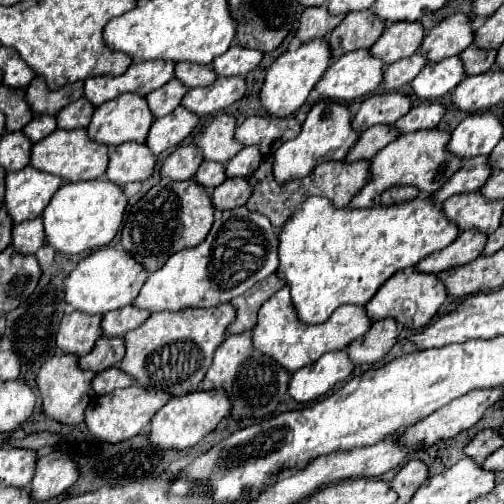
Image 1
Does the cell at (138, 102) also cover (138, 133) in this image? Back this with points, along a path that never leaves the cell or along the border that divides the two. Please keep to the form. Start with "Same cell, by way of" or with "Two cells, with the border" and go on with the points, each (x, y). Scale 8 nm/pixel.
Same cell, by way of (122, 114), (136, 133)

